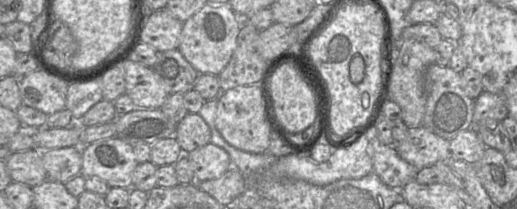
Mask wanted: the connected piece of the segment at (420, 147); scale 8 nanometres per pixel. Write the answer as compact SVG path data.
M423 125L409 128L406 137L390 147L395 147L398 155L416 170L446 162L451 156L450 141L434 134Z

